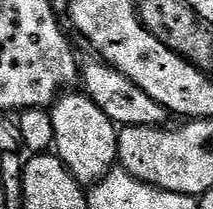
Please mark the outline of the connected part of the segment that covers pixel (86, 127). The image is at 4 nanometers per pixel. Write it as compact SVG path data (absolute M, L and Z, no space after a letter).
M74 92L63 93L49 111L54 133L52 150L68 168L72 177L82 187L90 188L115 169L118 160L119 127L108 116L104 116L100 108L96 108L96 104L85 92L70 93Z

